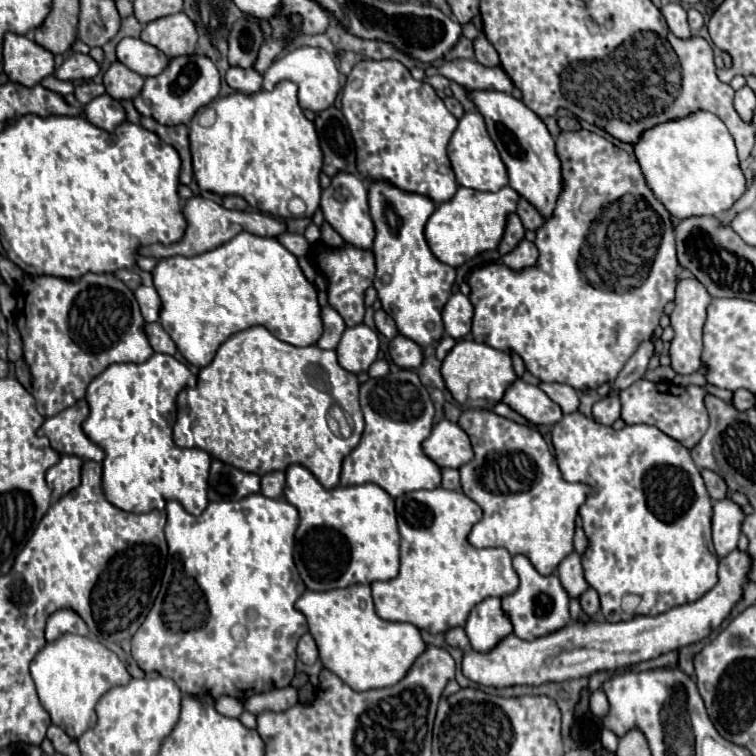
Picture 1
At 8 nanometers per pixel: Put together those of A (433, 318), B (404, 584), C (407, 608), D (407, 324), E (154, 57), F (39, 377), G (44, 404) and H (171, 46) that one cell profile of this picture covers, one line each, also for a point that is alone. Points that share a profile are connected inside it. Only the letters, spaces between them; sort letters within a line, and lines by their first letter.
A D
B C
E
F G
H

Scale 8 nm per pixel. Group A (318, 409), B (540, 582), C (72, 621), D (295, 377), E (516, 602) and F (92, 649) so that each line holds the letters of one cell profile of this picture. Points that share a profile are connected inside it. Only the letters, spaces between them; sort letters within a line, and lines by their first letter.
A D
B E
C
F

